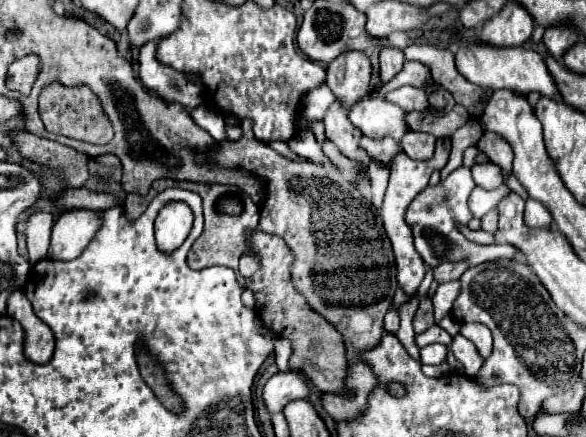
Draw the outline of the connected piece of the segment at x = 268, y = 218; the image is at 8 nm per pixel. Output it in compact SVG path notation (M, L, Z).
M244 119L240 123L244 135L240 141L224 141L220 143L218 151L212 155L212 161L220 167L240 167L254 175L260 175L268 183L268 197L264 201L264 207L260 211L260 223L258 229L270 235L282 237L288 247L294 251L294 285L300 293L306 295L310 307L314 311L320 311L342 335L348 347L348 363L352 367L352 375L348 375L348 387L356 391L352 399L344 399L338 395L324 395L322 405L324 409L334 417L334 421L350 421L360 417L368 407L368 395L378 385L378 379L368 363L364 363L360 357L366 351L372 351L378 347L382 333L384 333L384 315L390 307L394 287L396 287L396 263L390 239L386 237L386 231L382 227L382 219L358 187L336 167L322 167L308 161L292 161L270 149L266 143L260 143L252 133L252 121Z

